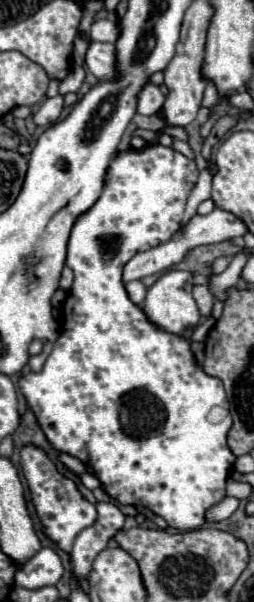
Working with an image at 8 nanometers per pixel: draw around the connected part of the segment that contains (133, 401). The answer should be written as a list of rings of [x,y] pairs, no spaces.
[[[163,145],[145,147],[143,153],[137,153],[135,149],[129,149],[125,153],[119,153],[111,161],[109,177],[105,181],[105,189],[103,189],[99,201],[75,221],[71,237],[69,237],[67,267],[73,269],[75,281],[73,281],[73,287],[69,289],[69,295],[67,295],[63,307],[61,307],[61,319],[63,319],[61,321],[61,335],[55,341],[55,347],[49,353],[43,369],[39,373],[29,371],[27,375],[23,375],[19,379],[19,389],[21,389],[23,397],[27,399],[29,409],[35,413],[45,437],[49,439],[49,443],[57,451],[65,451],[65,453],[77,457],[87,467],[87,471],[93,473],[101,481],[101,489],[111,499],[115,499],[119,505],[135,505],[135,507],[141,505],[145,509],[153,511],[155,515],[163,517],[169,527],[175,527],[179,531],[193,531],[193,529],[203,527],[207,523],[207,519],[205,519],[207,509],[217,505],[217,503],[221,503],[223,497],[225,497],[227,475],[231,475],[235,459],[237,459],[233,455],[233,451],[229,449],[229,445],[227,445],[227,433],[229,433],[229,429],[233,425],[233,417],[229,413],[229,401],[225,397],[223,381],[217,379],[217,377],[207,375],[197,365],[195,355],[191,351],[191,341],[183,339],[181,335],[169,333],[169,331],[157,327],[155,323],[151,323],[147,313],[129,299],[125,283],[123,283],[123,267],[139,251],[147,251],[147,249],[153,249],[157,245],[163,245],[165,241],[169,241],[177,233],[177,229],[181,225],[181,217],[183,217],[183,209],[185,209],[185,203],[187,203],[187,197],[189,197],[193,185],[197,183],[197,175],[199,175],[199,169],[197,169],[193,159],[189,159],[189,157],[169,149],[169,147],[163,147]]]

